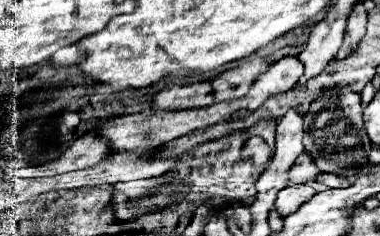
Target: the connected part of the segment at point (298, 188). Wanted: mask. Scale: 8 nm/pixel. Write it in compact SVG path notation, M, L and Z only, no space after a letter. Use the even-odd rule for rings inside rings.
M288 185L288 187L284 187L276 197L276 213L280 217L290 215L290 211L300 207L300 203L310 199L314 193L316 191L308 185Z

